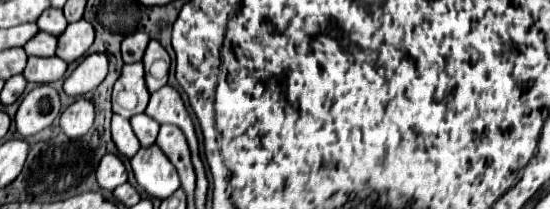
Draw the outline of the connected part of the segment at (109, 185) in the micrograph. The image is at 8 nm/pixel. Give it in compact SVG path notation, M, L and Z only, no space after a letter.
M105 155L99 161L95 177L101 189L113 191L117 185L123 185L127 181L127 171L125 171L123 161L117 155Z

